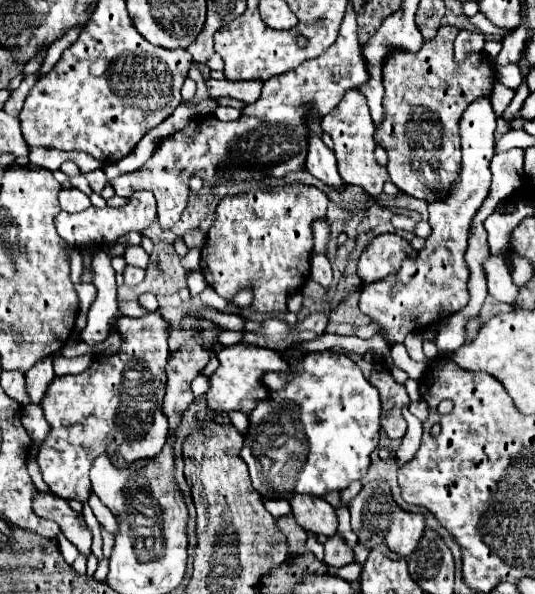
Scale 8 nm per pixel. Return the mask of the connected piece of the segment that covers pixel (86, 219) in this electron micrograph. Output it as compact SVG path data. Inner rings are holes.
M135 191L131 197L129 197L129 203L123 205L123 207L89 207L81 213L65 213L61 211L57 217L55 217L55 225L57 225L57 233L61 235L63 241L67 241L71 247L75 249L81 249L81 247L97 247L97 249L103 249L103 247L109 247L109 245L115 245L115 241L121 237L121 235L127 235L131 231L137 231L137 233L143 233L153 221L157 221L155 217L155 195L153 193L147 193L147 191Z

